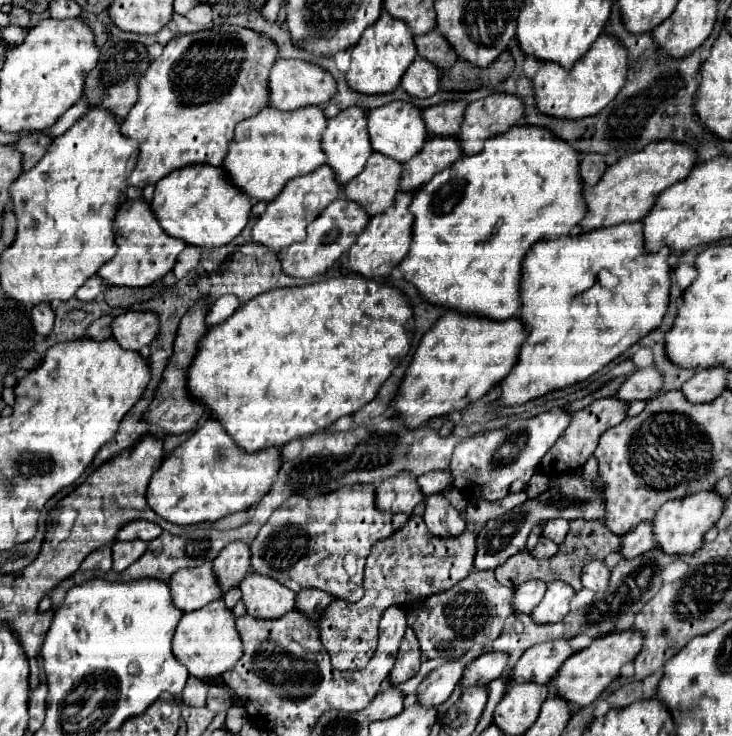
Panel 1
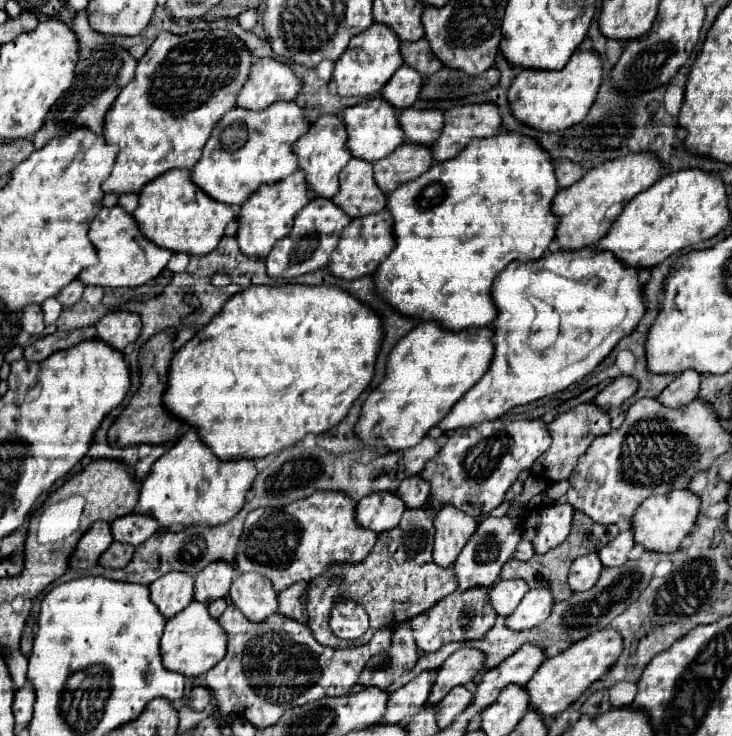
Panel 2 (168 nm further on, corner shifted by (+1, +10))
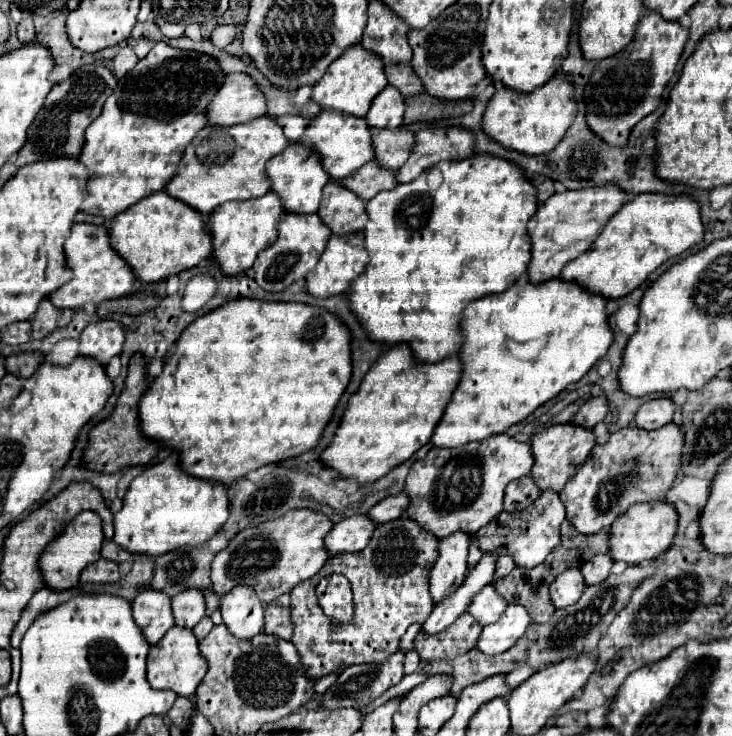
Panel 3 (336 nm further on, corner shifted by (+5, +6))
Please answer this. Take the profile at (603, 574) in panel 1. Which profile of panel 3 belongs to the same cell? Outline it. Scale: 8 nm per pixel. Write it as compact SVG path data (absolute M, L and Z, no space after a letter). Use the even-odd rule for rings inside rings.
M567 568L557 576L551 586L551 600L555 608L565 608L581 598L585 580L581 580L581 568Z

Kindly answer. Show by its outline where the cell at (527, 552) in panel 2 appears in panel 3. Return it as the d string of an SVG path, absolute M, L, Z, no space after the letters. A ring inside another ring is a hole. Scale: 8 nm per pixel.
M501 556L499 560L497 560L497 570L495 570L495 580L497 578L505 578L511 570L515 568L515 564L513 564L513 558L511 556Z

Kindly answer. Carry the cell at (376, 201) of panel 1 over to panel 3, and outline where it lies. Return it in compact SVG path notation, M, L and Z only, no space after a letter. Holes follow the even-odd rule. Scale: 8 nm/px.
M329 180L323 188L323 200L317 214L337 236L361 232L367 224L365 202L335 180Z

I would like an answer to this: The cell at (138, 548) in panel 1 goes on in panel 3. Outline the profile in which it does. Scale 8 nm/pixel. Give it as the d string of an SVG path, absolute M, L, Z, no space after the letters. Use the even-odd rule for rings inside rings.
M99 558L97 562L89 564L85 572L81 572L81 582L117 582L119 578L119 564L105 558Z

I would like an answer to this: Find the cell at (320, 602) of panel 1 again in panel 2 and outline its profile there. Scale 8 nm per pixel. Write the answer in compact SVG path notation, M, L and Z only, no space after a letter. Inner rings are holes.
M297 582L297 584L289 586L287 590L283 590L277 596L279 614L283 614L285 618L291 618L291 620L299 620L299 622L305 624L305 620L307 620L307 614L303 610L305 592L307 592L307 584L305 582Z

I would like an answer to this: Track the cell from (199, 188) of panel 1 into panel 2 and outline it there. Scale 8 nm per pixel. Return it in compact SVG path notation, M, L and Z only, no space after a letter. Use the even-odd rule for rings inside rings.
M165 172L147 184L141 190L139 206L133 212L133 220L139 226L141 234L159 248L165 248L173 254L189 254L189 256L205 256L217 248L219 240L225 234L227 224L235 218L231 206L225 206L217 200L211 200L201 192L195 184L191 184L189 172Z

